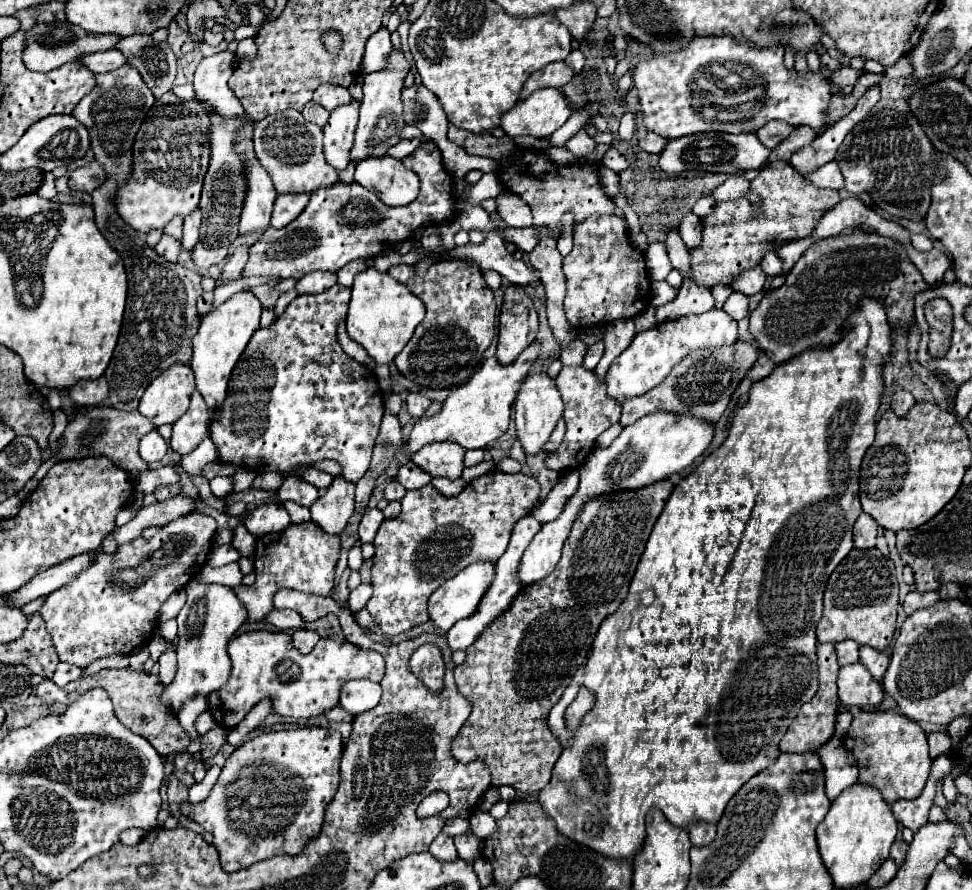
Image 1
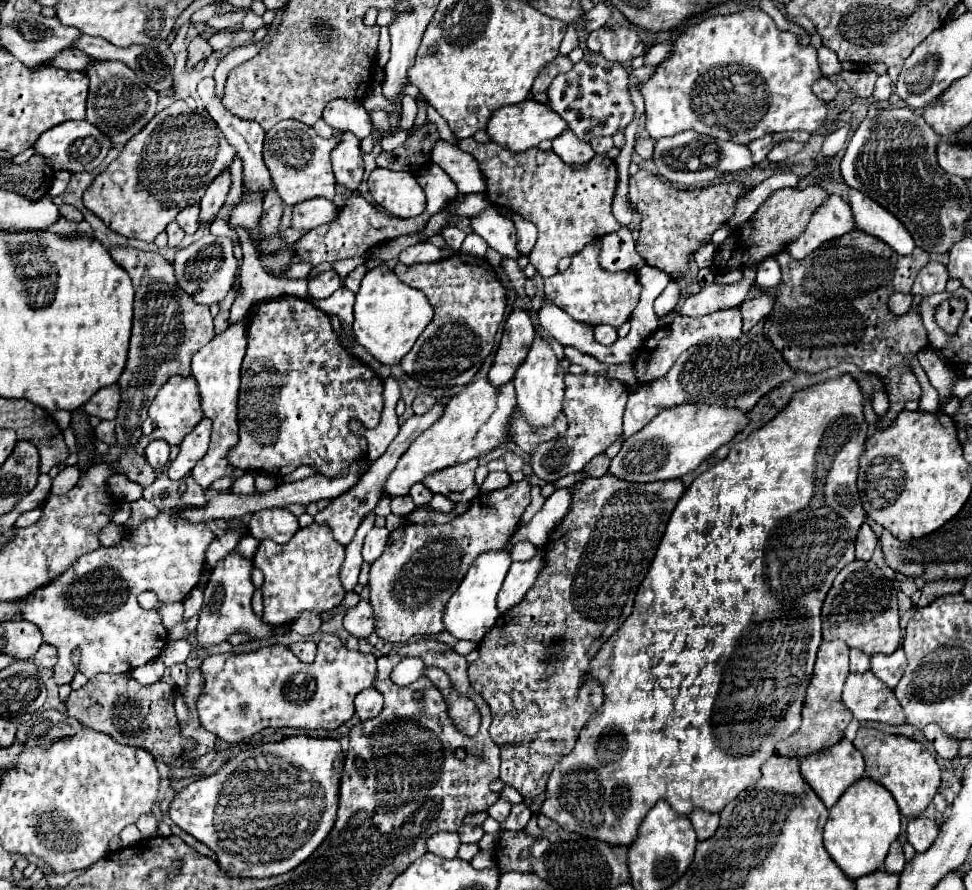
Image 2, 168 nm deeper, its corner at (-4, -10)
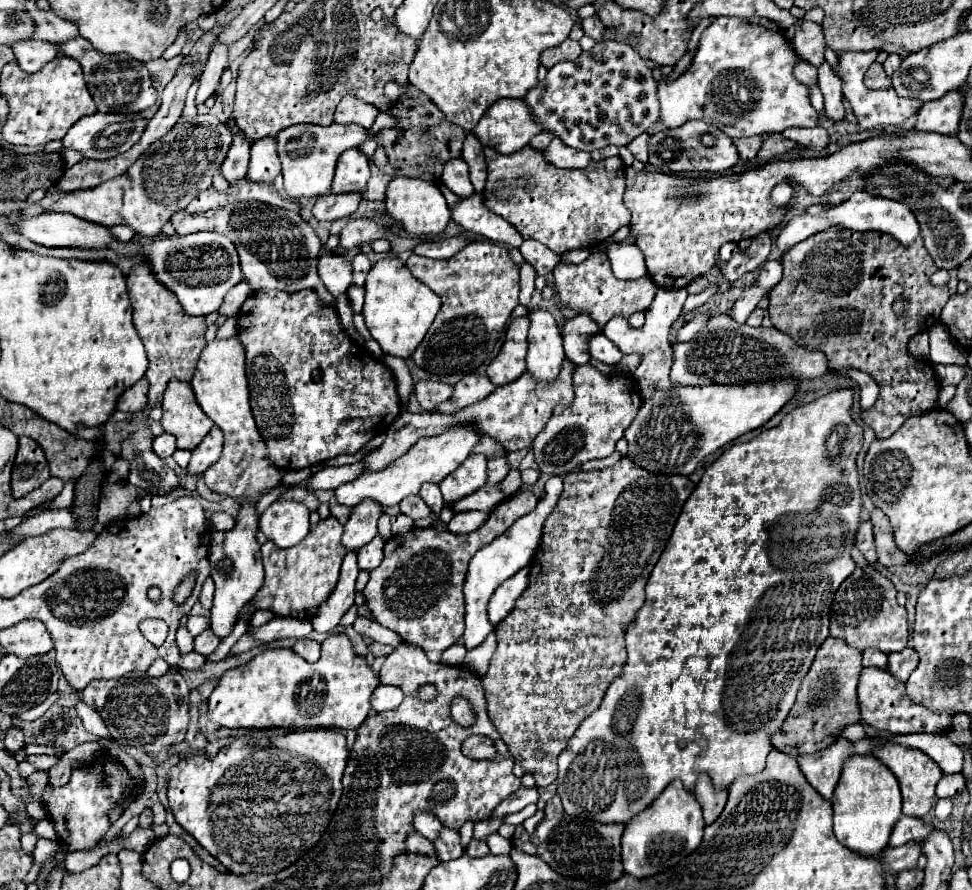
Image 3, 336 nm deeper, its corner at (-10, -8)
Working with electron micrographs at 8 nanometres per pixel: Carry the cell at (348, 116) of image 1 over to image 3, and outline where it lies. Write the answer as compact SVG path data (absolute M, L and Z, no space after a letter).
M351 148L339 156L331 192L335 194L359 192L361 188L365 188L367 180L369 180L369 158L361 150Z

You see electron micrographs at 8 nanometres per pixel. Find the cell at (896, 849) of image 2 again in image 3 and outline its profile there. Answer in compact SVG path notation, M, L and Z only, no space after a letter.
M901 814L899 822L895 822L891 838L889 838L889 846L903 846L909 840L923 840L927 834L931 834L931 830L935 830L933 824L925 824L919 818L911 818Z

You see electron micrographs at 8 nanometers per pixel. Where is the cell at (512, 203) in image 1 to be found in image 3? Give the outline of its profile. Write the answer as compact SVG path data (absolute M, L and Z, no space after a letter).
M525 240L519 248L519 252L523 254L523 258L535 268L535 272L539 276L547 276L555 266L557 262L561 260L559 254L547 250L547 246L543 246L541 242L535 242L535 240Z

